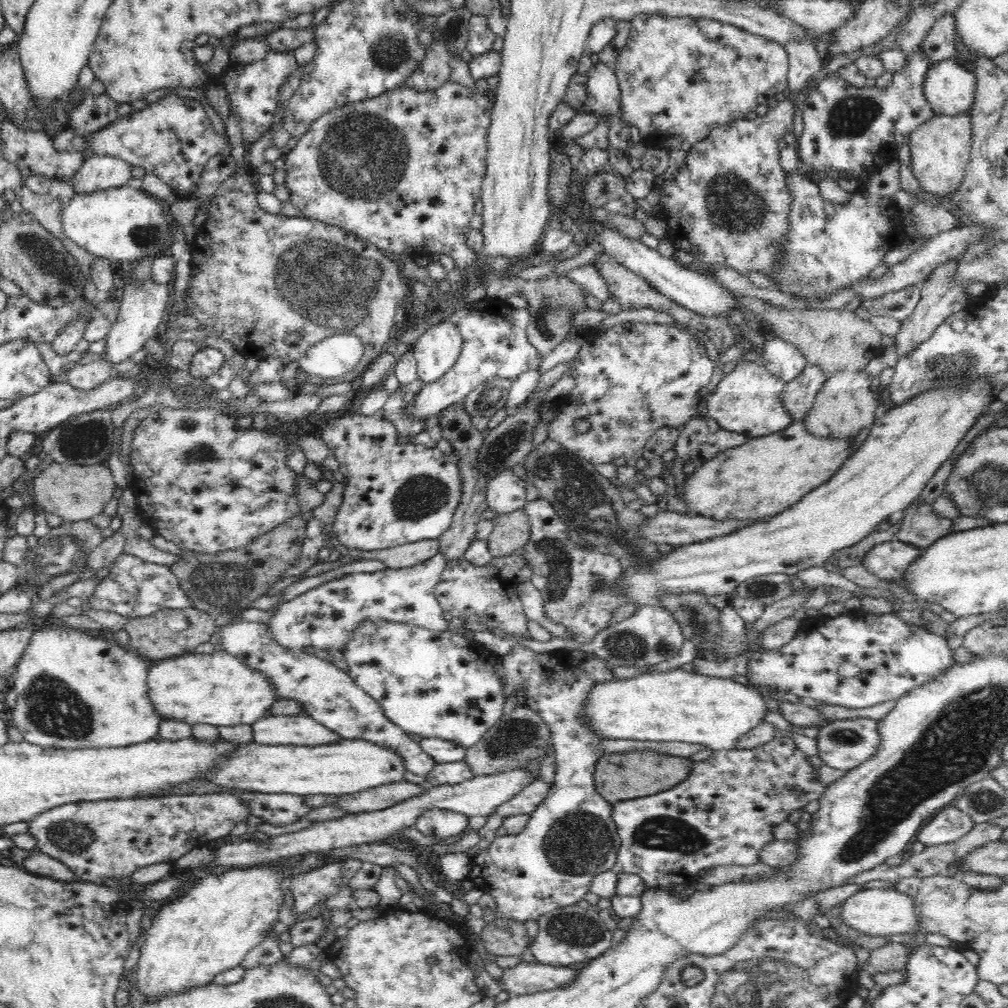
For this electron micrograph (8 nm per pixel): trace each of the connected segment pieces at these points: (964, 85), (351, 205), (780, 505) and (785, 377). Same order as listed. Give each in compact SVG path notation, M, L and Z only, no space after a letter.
M942 60L930 66L924 95L937 116L957 116L969 112L975 102L977 79L956 60Z
M451 81L432 91L416 91L402 84L401 87L386 91L376 98L360 100L340 108L334 108L310 125L308 132L302 136L292 150L286 149L284 152L285 184L290 191L289 201L300 210L302 217L322 221L353 232L362 240L376 245L381 251L386 251L386 254L390 254L392 258L398 260L399 256L407 253L410 257L421 260L425 254L447 254L453 258L455 268L467 272L474 279L481 278L485 264L478 268L479 254L472 251L470 247L466 247L466 240L471 229L470 220L474 216L474 204L476 204L477 198L481 198L482 184L487 172L486 154L492 109L492 95Z
M803 420L793 422L780 432L752 438L742 446L730 448L696 468L694 474L685 478L680 496L691 510L689 514L716 520L778 515L830 480L853 455L850 444L854 438L820 438L808 432Z
M780 337L766 341L759 362L785 383L798 378L807 365L800 349Z

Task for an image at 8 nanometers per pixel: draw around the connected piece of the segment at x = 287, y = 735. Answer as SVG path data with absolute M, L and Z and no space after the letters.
M267 715L251 724L256 743L265 745L320 746L343 738L310 715Z

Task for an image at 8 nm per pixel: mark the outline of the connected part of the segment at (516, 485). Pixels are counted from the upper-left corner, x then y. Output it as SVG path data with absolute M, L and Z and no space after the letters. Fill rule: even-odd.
M512 469L500 472L487 482L487 508L497 515L524 509L526 501L525 477L518 477Z

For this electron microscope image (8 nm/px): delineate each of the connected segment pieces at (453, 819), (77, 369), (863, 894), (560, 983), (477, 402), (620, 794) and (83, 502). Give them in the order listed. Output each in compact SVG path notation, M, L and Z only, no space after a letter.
M434 807L424 811L415 822L415 828L422 834L438 838L462 835L468 826L468 816L465 814Z
M93 357L75 364L66 372L67 381L80 390L90 390L102 384L111 376L111 362L101 357Z
M884 886L862 889L848 897L841 906L841 919L860 935L888 936L891 934L906 934L918 930L918 905L914 897L898 892L898 889L889 889Z
M522 960L514 967L503 970L500 986L511 996L535 994L574 984L578 972L580 969Z
M508 378L486 380L464 398L464 410L472 417L491 418L495 412L505 408L511 386L512 380Z
M630 750L630 752L616 752L602 755L595 764L595 789L608 803L614 804L622 800L631 800L644 796L651 796L658 792L672 788L682 782L691 771L693 761L688 757L660 754L652 750Z
M53 460L40 474L31 479L33 503L44 512L60 516L64 522L88 520L102 514L106 503L114 497L114 489L117 487L106 463L63 465Z

